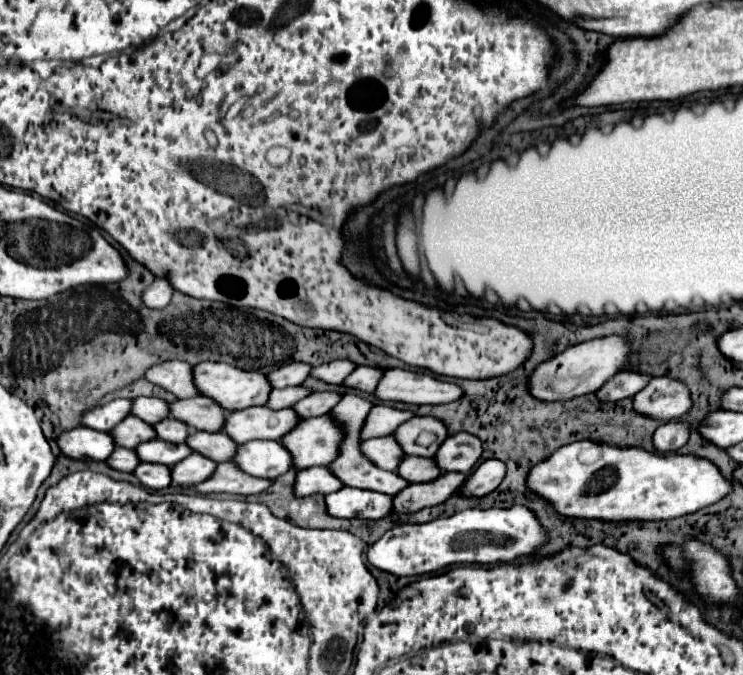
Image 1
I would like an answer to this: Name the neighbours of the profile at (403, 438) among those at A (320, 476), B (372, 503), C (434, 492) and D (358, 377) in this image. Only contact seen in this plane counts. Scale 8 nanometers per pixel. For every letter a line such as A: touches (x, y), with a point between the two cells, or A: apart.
A: apart
B: apart
C: apart
D: apart

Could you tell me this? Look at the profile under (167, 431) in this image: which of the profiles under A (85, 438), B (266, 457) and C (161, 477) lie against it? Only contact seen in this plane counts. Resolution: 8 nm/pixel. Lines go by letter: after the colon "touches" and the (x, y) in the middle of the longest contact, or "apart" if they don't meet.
A: apart
B: apart
C: apart

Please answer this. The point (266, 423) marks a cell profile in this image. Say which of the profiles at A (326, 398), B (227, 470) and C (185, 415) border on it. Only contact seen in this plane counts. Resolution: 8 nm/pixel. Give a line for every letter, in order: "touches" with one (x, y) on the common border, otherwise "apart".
A: touches (296, 413)
B: apart
C: touches (222, 422)

